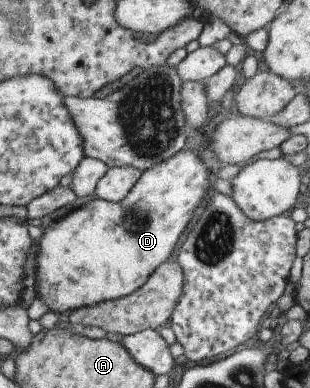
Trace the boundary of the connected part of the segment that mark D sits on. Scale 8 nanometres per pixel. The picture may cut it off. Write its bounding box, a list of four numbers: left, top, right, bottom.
[34,147,212,314]

